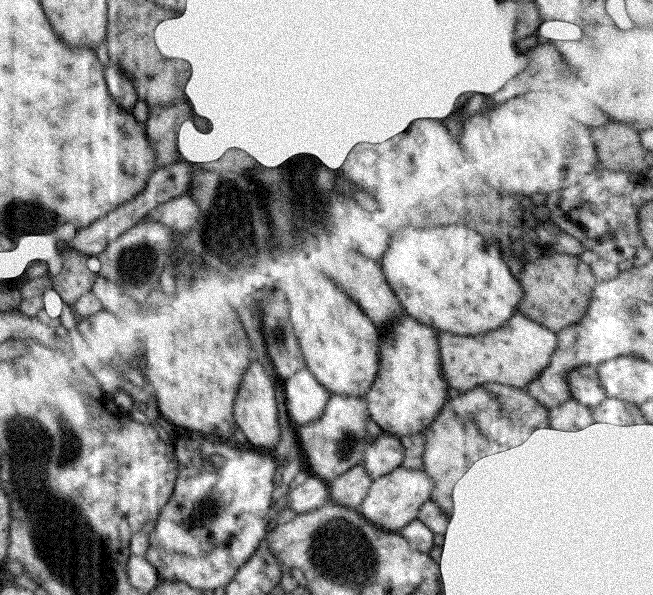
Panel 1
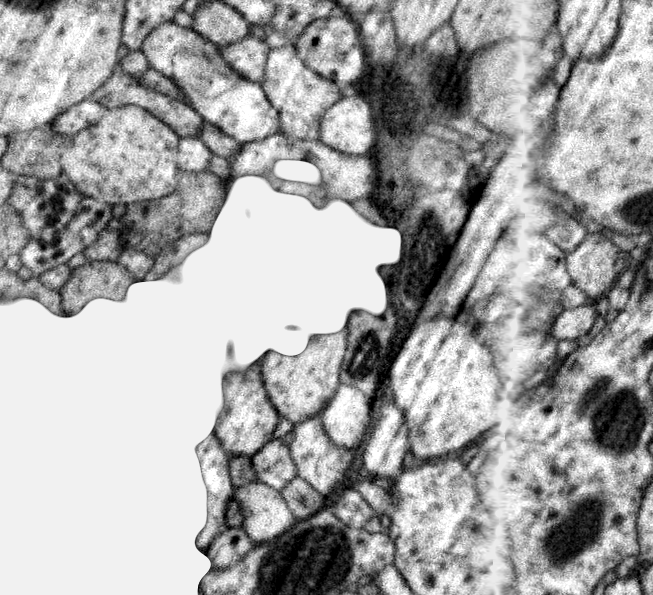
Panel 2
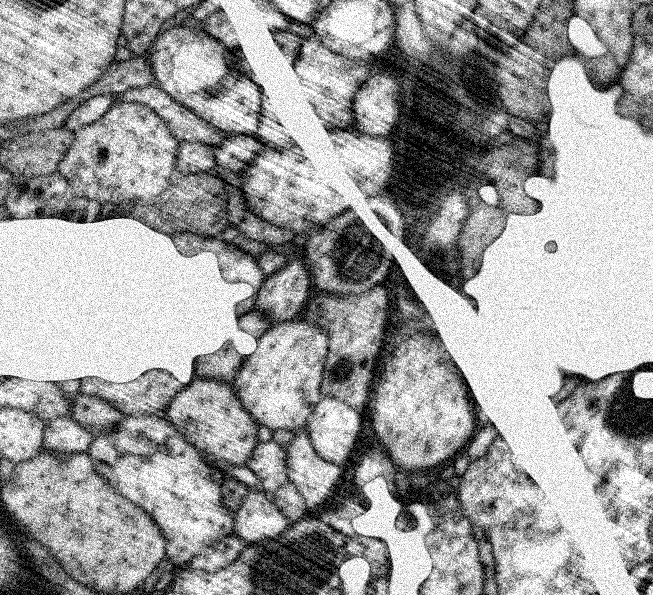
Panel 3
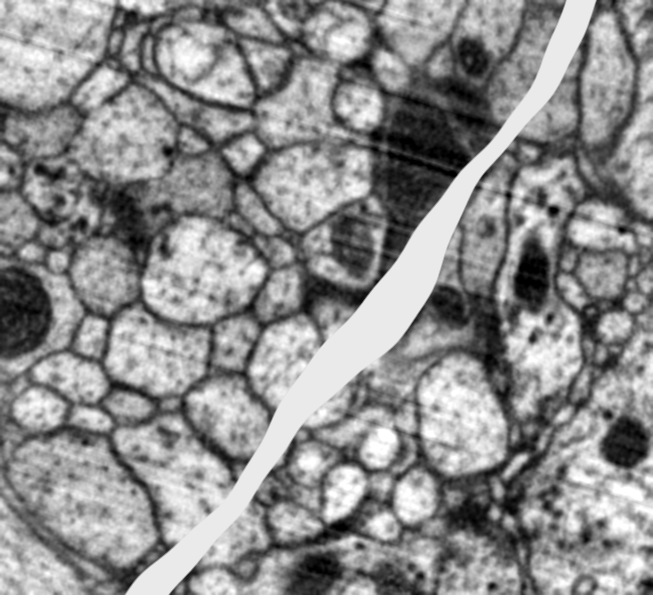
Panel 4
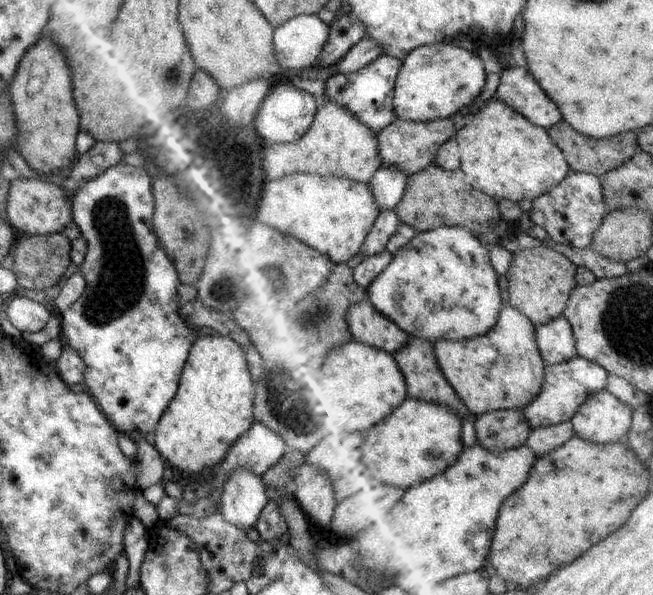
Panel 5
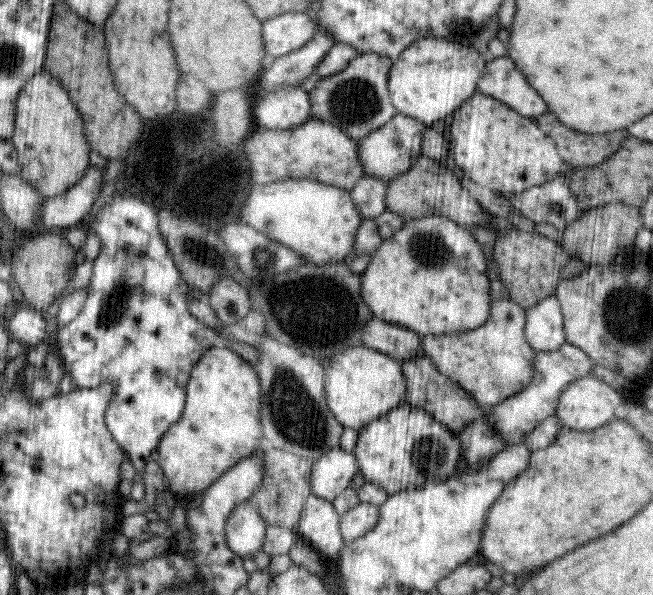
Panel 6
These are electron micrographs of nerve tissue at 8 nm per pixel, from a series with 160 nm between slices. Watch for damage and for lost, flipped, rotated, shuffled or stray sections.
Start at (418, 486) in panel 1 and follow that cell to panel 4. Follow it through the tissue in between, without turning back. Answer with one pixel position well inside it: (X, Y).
(290, 524)

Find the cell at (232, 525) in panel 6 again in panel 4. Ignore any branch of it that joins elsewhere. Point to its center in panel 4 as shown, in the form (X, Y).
(417, 497)

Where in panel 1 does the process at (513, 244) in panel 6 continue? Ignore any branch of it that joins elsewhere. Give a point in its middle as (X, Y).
(554, 287)

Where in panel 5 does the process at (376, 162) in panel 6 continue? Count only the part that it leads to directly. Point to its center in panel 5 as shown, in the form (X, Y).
(408, 146)

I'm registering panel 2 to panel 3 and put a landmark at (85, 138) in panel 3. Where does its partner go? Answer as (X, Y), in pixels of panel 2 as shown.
(97, 141)

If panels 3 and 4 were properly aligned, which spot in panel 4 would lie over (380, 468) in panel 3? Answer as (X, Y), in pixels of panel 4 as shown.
(415, 470)

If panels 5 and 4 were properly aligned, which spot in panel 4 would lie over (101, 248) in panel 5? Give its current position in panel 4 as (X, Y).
(549, 257)

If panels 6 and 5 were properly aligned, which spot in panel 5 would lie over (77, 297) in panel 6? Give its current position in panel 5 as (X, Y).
(72, 290)

